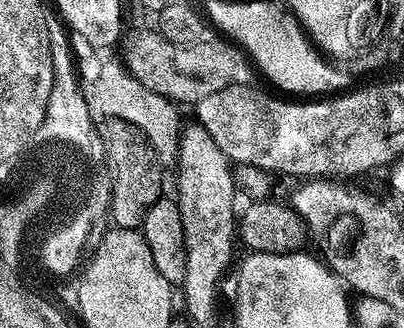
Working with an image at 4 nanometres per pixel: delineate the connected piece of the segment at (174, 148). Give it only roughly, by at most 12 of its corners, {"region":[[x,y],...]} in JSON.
{"region":[[127,65],[97,72],[90,107],[135,126],[161,159],[177,157],[177,107]]}

